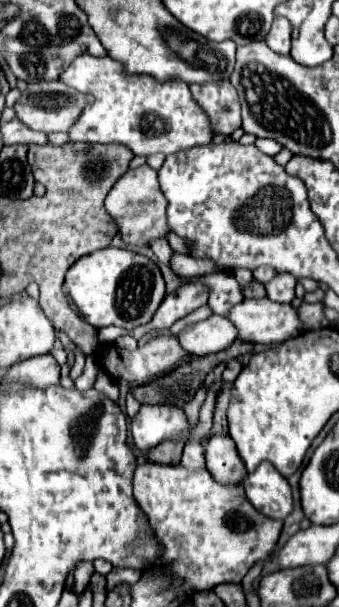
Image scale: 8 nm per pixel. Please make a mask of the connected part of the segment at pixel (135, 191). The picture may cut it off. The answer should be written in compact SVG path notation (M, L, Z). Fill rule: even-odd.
M144 164L136 170L128 170L112 186L112 190L104 200L104 206L106 206L106 212L112 216L112 220L116 222L122 242L136 244L136 246L150 246L150 242L158 238L166 238L170 232L168 220L166 220L166 206L168 206L166 202L168 200L164 200L164 194L160 192L158 172L152 170L148 164Z

